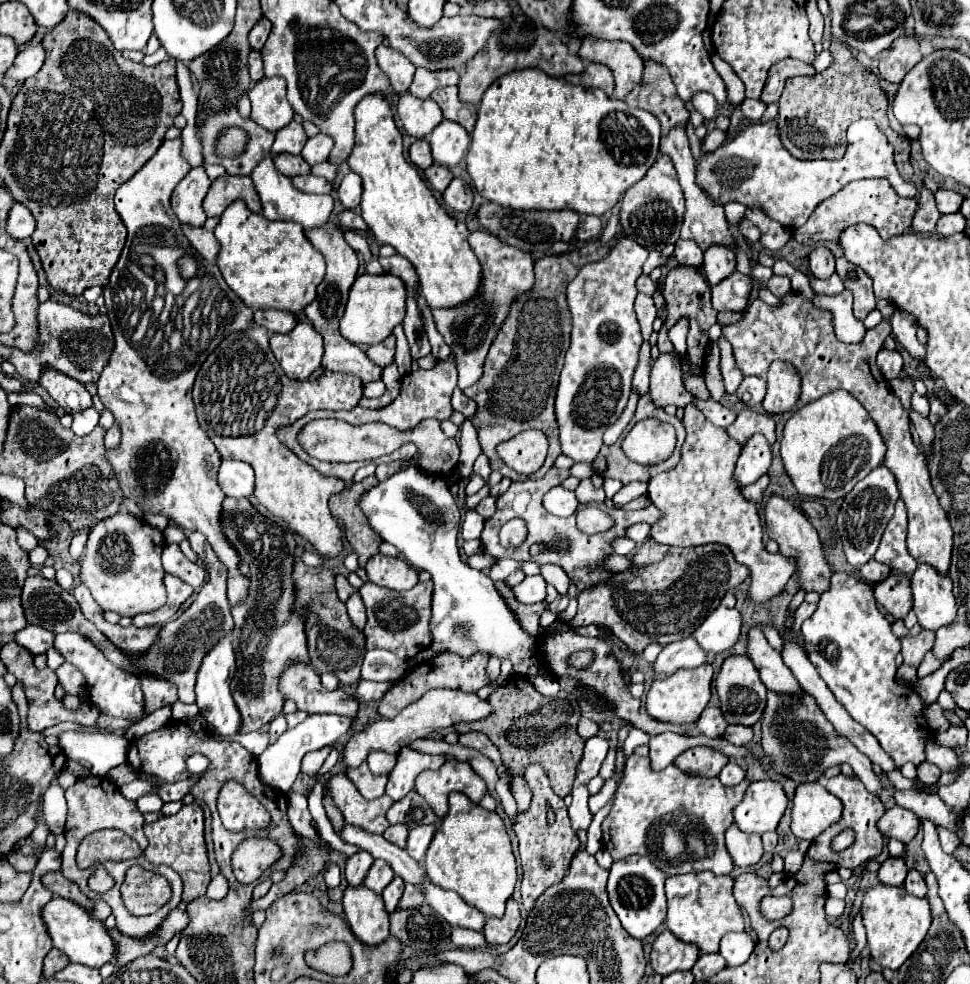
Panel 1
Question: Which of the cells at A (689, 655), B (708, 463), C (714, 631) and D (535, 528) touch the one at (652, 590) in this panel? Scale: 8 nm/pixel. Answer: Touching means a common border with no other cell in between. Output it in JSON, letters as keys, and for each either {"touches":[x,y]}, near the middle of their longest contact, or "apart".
{"A":{"touches":[678,640]},"B":{"touches":[703,545]},"C":{"touches":[705,618]},"D":{"touches":[598,584]}}

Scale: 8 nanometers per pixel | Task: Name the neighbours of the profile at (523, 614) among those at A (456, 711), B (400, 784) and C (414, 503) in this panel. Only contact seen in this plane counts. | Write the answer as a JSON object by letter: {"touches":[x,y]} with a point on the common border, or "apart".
{"A":"apart","B":"apart","C":{"touches":[512,612]}}

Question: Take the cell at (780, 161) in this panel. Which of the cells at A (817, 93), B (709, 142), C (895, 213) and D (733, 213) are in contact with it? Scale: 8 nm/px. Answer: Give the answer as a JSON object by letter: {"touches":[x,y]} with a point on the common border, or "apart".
{"A":{"touches":[797,157]},"B":{"touches":[717,147]},"C":{"touches":[848,183]},"D":{"touches":[737,202]}}

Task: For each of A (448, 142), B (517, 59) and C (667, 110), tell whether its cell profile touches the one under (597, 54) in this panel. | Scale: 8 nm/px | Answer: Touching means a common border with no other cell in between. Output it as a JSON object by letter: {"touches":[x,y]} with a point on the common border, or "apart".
{"A":"apart","B":{"touches":[581,59]},"C":{"touches":[642,72]}}

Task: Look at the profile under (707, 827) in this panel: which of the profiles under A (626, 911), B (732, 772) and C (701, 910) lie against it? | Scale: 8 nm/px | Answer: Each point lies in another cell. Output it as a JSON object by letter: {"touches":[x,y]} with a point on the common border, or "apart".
{"A":{"touches":[649,858]},"B":{"touches":[727,785]},"C":{"touches":[698,872]}}

